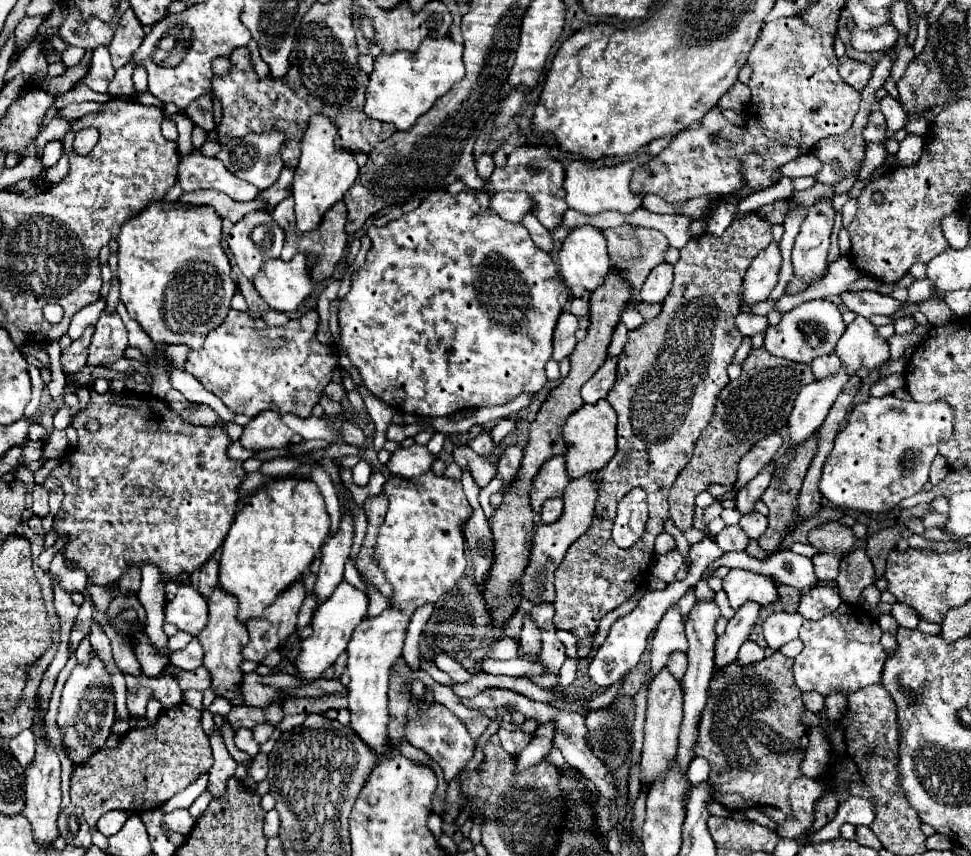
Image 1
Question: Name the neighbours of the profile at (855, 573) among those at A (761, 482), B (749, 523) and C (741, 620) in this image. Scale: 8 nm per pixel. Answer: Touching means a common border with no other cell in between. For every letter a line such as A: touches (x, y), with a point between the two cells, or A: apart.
A: apart
B: apart
C: apart

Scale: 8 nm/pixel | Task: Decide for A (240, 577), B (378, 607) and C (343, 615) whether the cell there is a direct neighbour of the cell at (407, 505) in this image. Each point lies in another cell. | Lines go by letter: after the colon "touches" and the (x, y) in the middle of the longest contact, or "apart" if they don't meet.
A: apart
B: touches (382, 611)
C: touches (353, 632)

